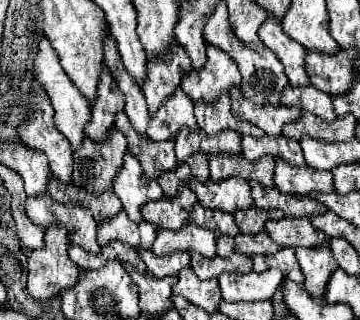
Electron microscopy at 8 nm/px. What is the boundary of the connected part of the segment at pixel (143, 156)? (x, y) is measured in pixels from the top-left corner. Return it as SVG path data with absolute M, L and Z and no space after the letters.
M120 111L120 117L116 117L116 129L126 135L128 149L140 161L146 177L158 179L162 173L176 169L178 161L174 155L174 141L154 143L138 137L132 125L128 125L128 117L124 117L124 111Z

